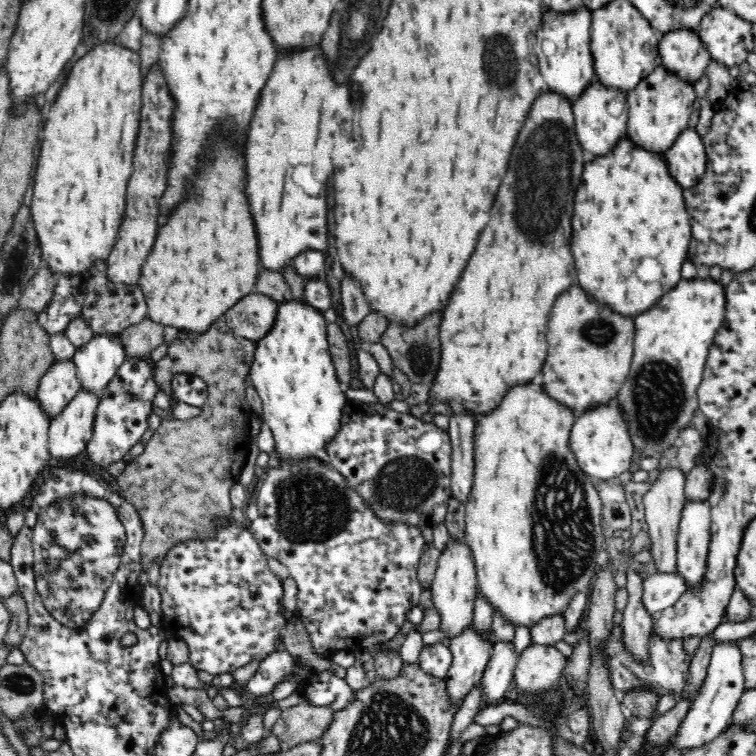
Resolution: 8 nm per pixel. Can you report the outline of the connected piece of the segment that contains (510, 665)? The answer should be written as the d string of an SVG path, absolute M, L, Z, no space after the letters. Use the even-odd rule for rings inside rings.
M498 641L493 645L490 661L481 679L483 685L481 709L506 702L505 692L515 674L518 656L514 643Z

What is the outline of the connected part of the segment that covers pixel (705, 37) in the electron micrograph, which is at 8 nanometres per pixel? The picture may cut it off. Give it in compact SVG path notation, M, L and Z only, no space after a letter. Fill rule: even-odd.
M717 6L706 18L701 20L697 33L700 35L702 43L706 45L706 50L710 52L714 62L722 63L722 67L728 67L729 70L735 64L739 65L746 62L746 56L750 52L755 52L752 26L752 23L734 15L734 11L728 11Z

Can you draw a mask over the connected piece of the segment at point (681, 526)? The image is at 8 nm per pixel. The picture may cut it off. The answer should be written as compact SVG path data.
M688 500L678 523L677 571L686 581L686 589L697 585L706 572L710 530L709 500Z

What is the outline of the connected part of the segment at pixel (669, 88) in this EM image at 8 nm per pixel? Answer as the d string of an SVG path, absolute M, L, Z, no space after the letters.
M658 64L642 82L637 84L637 87L627 92L628 137L650 152L663 154L688 127L695 103L694 87L690 87L690 83L682 82L682 79L678 79L678 75L666 74L666 69L662 64Z

